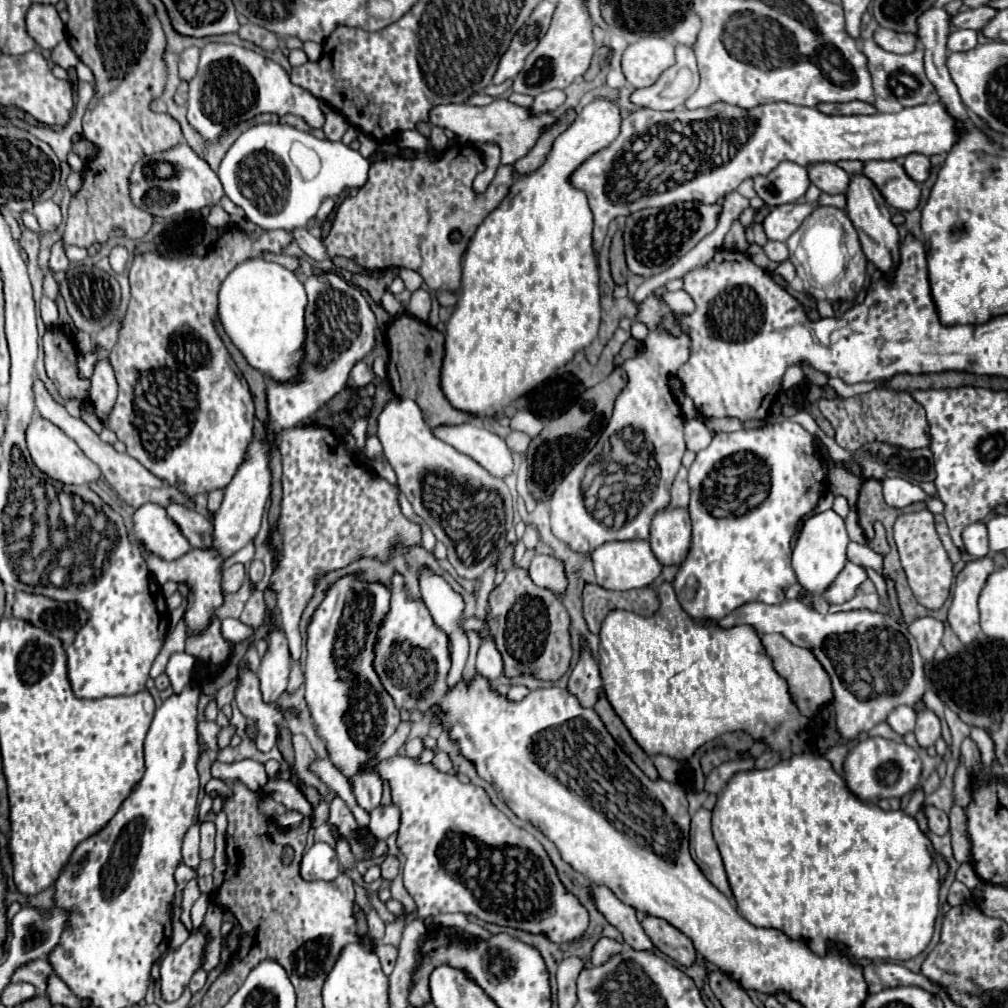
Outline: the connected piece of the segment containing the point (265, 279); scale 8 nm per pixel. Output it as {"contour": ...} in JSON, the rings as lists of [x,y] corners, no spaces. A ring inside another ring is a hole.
{"contour":[[[246,259],[244,263],[236,265],[236,269],[224,279],[220,287],[220,323],[230,335],[232,343],[240,349],[240,353],[246,357],[246,361],[270,377],[276,383],[288,383],[300,375],[302,361],[306,359],[306,323],[304,323],[304,311],[306,311],[306,289],[302,281],[294,275],[294,271],[288,271],[286,267],[278,263],[270,263],[264,259]]]}

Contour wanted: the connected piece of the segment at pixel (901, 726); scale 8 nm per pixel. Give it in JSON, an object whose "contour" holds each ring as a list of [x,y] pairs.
{"contour":[[[908,705],[896,707],[896,709],[888,715],[888,725],[890,725],[896,733],[900,733],[900,735],[912,731],[914,725],[916,725],[916,713],[914,713],[914,707],[908,707]]]}

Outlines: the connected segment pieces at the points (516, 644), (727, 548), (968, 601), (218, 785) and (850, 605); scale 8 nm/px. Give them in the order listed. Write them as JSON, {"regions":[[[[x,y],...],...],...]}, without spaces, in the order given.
{"regions":[[[[508,547],[498,559],[498,567],[506,569],[506,579],[490,595],[490,611],[486,615],[490,635],[496,639],[498,651],[502,653],[502,659],[504,659],[504,673],[508,677],[518,677],[518,675],[530,673],[530,675],[536,675],[538,679],[556,681],[566,673],[566,669],[570,665],[570,657],[572,657],[570,633],[568,633],[570,617],[568,617],[566,609],[562,611],[562,603],[554,593],[534,585],[524,569],[518,569],[512,565],[512,549],[514,547]]],[[[788,419],[758,429],[716,433],[712,443],[696,453],[688,483],[692,489],[692,547],[674,579],[674,591],[682,609],[692,619],[710,623],[750,601],[768,605],[782,603],[786,589],[796,583],[796,575],[790,567],[792,537],[804,517],[814,513],[822,491],[828,489],[828,469],[822,463],[814,437]]],[[[986,555],[982,559],[968,561],[966,567],[956,577],[954,597],[948,611],[948,623],[962,643],[972,643],[980,633],[978,597],[992,571],[994,571],[992,557]]],[[[210,779],[208,785],[206,785],[204,789],[206,789],[206,793],[216,791],[216,793],[224,795],[224,799],[230,799],[230,797],[232,797],[232,789],[230,789],[230,785],[224,783],[224,781],[220,781],[220,779]]],[[[866,579],[860,587],[858,587],[858,593],[842,603],[842,605],[830,605],[830,613],[838,613],[838,611],[854,611],[854,609],[870,609],[870,611],[878,611],[880,607],[880,601],[878,601],[878,593],[872,585],[870,579]]]]}

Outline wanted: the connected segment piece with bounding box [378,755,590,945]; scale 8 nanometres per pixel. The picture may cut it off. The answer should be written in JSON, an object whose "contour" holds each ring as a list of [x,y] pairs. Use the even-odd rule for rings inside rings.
{"contour":[[[400,755],[382,761],[378,773],[384,781],[390,781],[392,803],[398,803],[402,811],[398,849],[406,857],[404,887],[416,901],[416,915],[420,919],[438,913],[466,913],[500,927],[546,933],[556,945],[582,937],[590,923],[586,907],[558,881],[558,873],[546,849],[528,831],[512,825],[512,821],[490,803],[482,787],[460,783],[456,775],[440,773],[430,763],[420,765],[416,759]]]}

